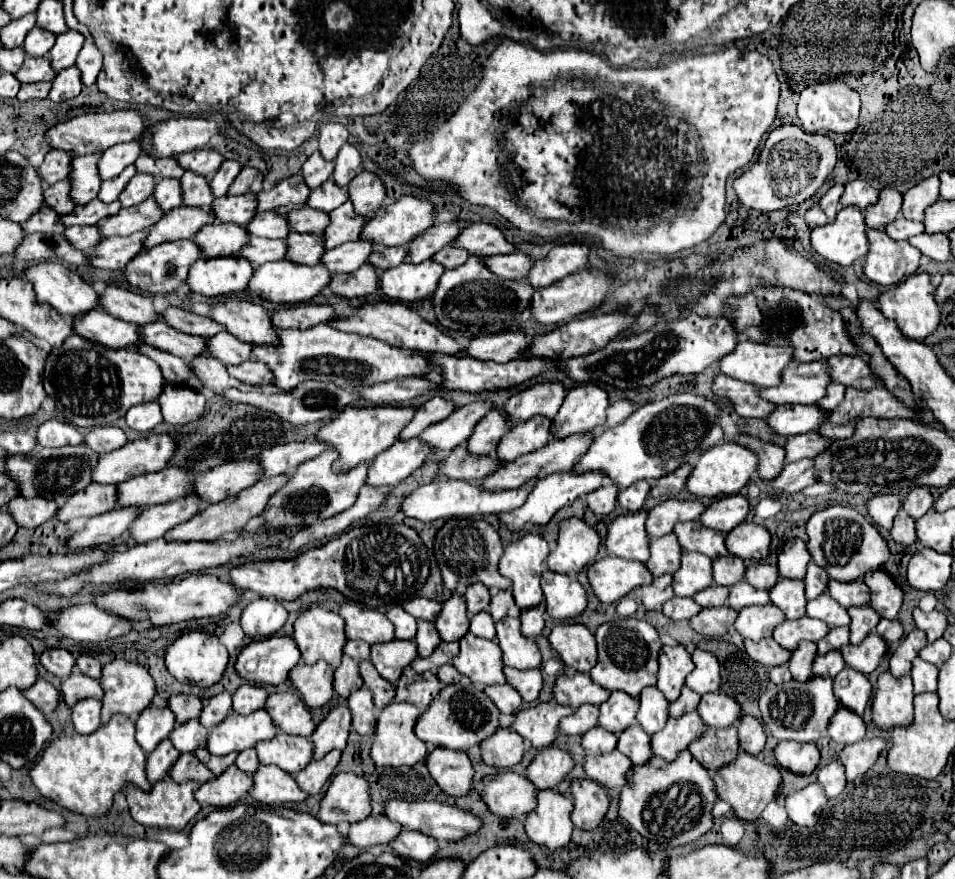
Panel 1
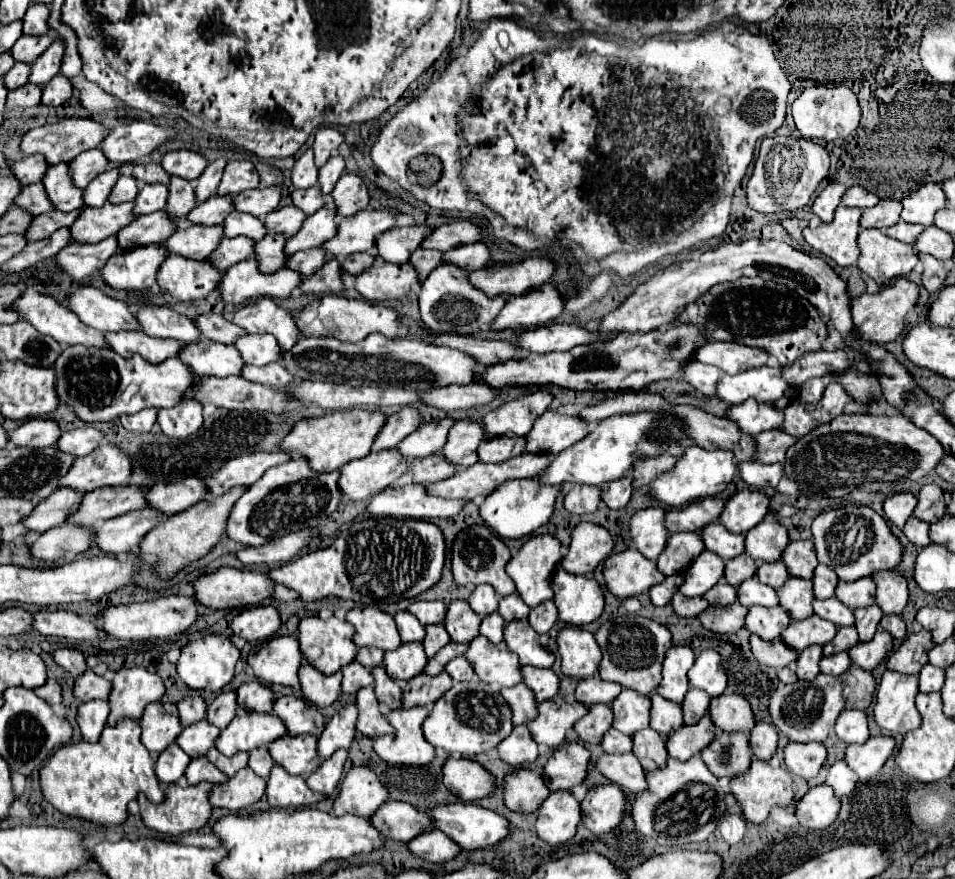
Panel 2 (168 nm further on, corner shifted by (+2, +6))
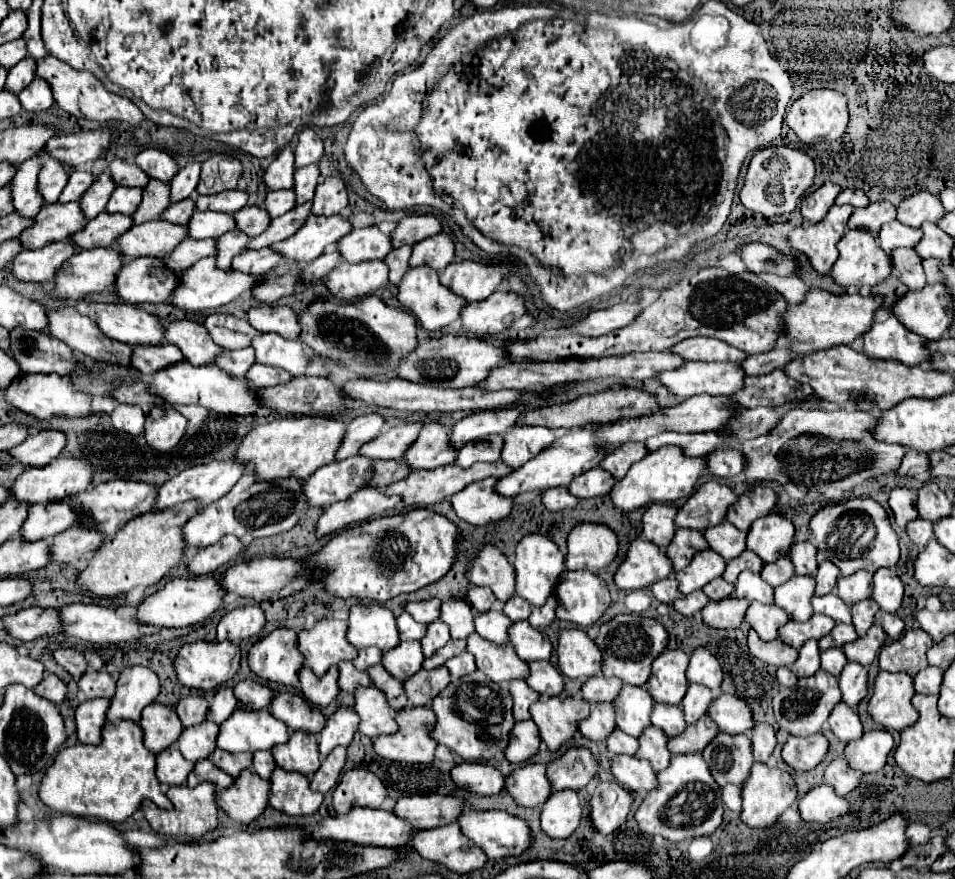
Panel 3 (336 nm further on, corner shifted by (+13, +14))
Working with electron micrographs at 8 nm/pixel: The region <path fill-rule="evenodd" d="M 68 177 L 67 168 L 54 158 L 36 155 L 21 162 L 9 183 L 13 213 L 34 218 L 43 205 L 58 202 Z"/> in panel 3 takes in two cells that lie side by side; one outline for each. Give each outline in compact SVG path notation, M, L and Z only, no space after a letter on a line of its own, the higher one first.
M40 155L21 162L9 183L13 213L19 214L20 217L34 218L43 208L43 198L38 191L38 173L42 164L43 156Z
M43 156L43 164L38 173L38 191L42 195L43 205L58 202L59 196L68 182L67 168L54 158Z

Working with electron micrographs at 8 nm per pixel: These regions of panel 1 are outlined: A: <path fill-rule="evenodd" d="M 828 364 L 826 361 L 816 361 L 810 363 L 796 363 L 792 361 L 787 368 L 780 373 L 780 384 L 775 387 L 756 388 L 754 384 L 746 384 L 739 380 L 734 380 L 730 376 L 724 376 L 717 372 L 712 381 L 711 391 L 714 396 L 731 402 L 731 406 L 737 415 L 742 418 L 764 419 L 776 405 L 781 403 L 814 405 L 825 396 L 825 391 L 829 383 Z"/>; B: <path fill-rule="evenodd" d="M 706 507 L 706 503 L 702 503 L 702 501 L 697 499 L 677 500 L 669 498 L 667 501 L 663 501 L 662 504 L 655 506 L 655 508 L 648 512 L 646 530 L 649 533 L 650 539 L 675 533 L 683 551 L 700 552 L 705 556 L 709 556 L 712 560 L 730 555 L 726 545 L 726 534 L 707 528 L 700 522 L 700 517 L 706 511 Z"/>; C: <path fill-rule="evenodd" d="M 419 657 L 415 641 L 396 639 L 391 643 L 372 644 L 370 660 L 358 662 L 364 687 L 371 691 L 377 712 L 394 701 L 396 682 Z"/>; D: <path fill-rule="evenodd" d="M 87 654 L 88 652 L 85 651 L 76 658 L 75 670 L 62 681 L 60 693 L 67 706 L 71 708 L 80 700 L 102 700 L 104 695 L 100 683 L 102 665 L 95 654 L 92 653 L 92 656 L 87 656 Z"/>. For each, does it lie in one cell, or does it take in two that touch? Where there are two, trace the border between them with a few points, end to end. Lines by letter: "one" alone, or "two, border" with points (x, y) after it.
A: two, border (757, 388), (756, 393), (761, 398), (776, 404)
B: two, border (699, 521), (679, 522), (673, 528), (674, 532)
C: two, border (370, 660), (374, 668), (395, 685)
D: two, border (75, 670), (87, 675), (99, 680)

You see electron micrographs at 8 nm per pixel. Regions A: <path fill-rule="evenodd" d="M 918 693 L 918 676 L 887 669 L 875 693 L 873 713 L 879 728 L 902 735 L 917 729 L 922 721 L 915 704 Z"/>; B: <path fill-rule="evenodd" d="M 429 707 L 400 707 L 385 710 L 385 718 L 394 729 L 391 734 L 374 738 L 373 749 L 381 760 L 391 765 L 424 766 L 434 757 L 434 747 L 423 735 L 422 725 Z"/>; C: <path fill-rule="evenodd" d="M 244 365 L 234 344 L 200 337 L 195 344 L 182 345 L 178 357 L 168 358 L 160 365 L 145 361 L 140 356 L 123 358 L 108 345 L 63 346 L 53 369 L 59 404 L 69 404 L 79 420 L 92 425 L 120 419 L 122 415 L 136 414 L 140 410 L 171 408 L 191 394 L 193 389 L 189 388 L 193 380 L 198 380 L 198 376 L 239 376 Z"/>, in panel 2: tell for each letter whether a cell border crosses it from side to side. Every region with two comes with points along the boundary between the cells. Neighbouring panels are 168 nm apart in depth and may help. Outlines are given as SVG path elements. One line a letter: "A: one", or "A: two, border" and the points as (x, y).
A: one
B: one
C: two, border (177, 357), (185, 362), (197, 377)

